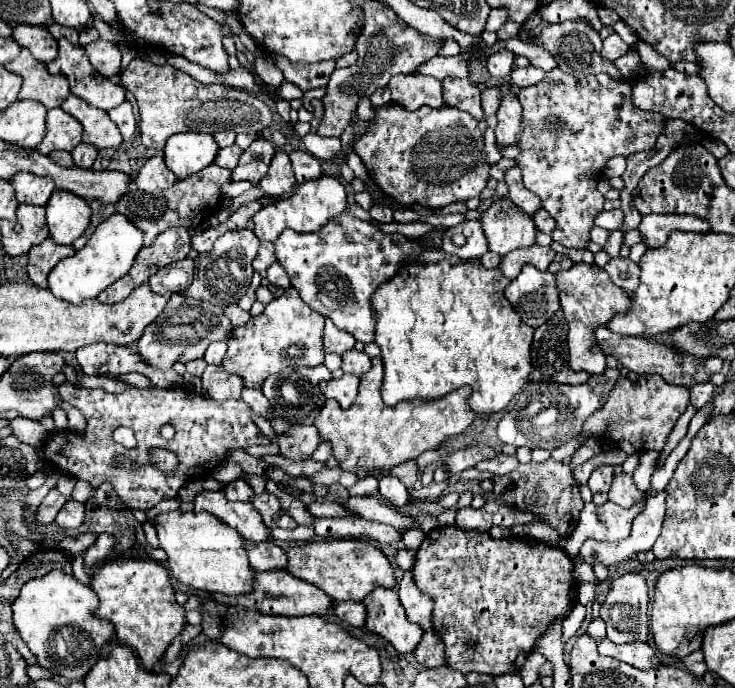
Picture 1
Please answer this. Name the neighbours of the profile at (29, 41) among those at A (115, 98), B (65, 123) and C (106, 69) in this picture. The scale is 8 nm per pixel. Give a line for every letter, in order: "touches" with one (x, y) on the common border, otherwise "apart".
A: touches (56, 52)
B: apart
C: apart

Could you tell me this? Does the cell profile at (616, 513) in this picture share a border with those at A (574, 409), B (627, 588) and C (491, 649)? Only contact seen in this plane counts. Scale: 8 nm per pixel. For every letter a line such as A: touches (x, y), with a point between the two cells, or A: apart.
A: apart
B: apart
C: touches (565, 551)

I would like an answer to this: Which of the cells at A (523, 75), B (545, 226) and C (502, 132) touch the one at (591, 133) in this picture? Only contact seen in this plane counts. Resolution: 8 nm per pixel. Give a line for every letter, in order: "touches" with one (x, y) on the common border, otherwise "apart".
A: touches (535, 84)
B: touches (551, 217)
C: touches (521, 119)

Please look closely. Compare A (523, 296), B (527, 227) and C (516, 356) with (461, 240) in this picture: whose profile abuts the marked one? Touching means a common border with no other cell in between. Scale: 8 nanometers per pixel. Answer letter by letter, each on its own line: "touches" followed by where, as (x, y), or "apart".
A: apart
B: touches (485, 234)
C: touches (455, 255)

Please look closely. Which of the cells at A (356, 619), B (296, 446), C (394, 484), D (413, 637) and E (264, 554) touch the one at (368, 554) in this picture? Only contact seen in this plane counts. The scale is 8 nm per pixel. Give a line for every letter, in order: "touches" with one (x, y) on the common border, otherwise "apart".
A: touches (348, 601)
B: apart
C: apart
D: touches (376, 588)
E: touches (288, 560)

